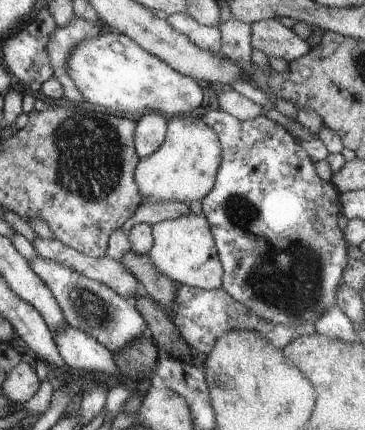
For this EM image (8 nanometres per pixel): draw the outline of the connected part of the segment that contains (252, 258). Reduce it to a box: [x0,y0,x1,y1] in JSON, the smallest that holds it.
[201,109,349,325]

